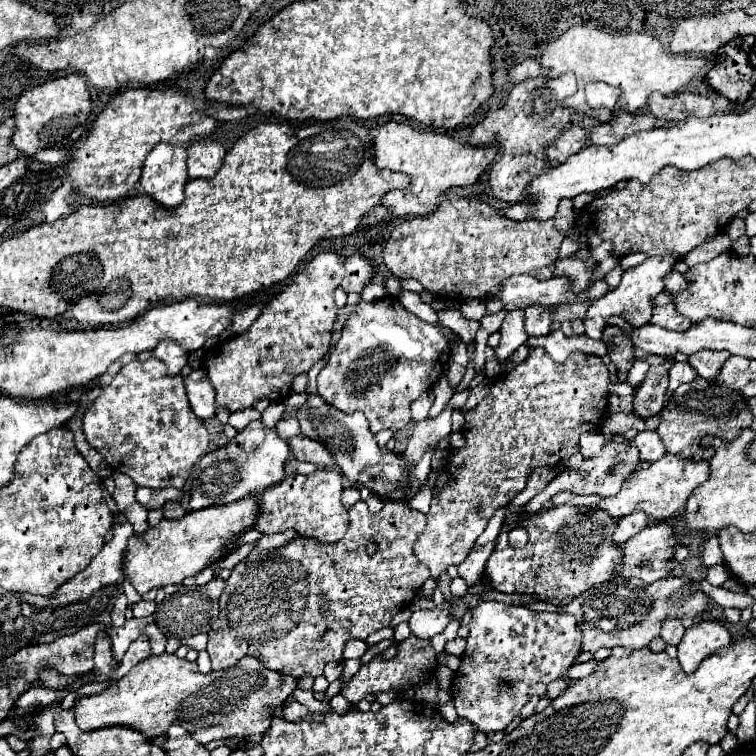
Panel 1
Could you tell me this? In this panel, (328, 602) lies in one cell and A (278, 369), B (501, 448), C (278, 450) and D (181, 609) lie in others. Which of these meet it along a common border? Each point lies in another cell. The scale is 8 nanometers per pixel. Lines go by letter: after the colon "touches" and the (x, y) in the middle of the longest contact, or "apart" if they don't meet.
A: apart
B: touches (414, 548)
C: apart
D: touches (218, 606)

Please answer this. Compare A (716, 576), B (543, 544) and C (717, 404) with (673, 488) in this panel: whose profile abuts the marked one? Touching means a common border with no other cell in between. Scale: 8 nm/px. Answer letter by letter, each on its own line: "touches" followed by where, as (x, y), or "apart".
A: apart
B: touches (605, 509)
C: touches (687, 456)

